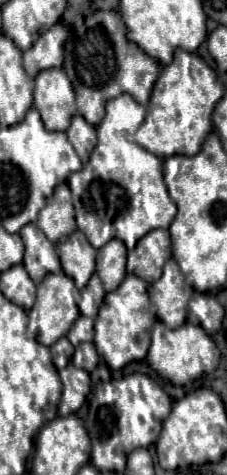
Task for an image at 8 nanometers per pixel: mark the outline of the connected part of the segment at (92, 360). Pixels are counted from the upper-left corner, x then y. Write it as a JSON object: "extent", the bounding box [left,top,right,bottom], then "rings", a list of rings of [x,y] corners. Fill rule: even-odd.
{"extent":[71,342,99,372],"rings":[[[92,342],[82,343],[74,350],[71,362],[76,368],[92,372],[99,364],[99,357]]]}

